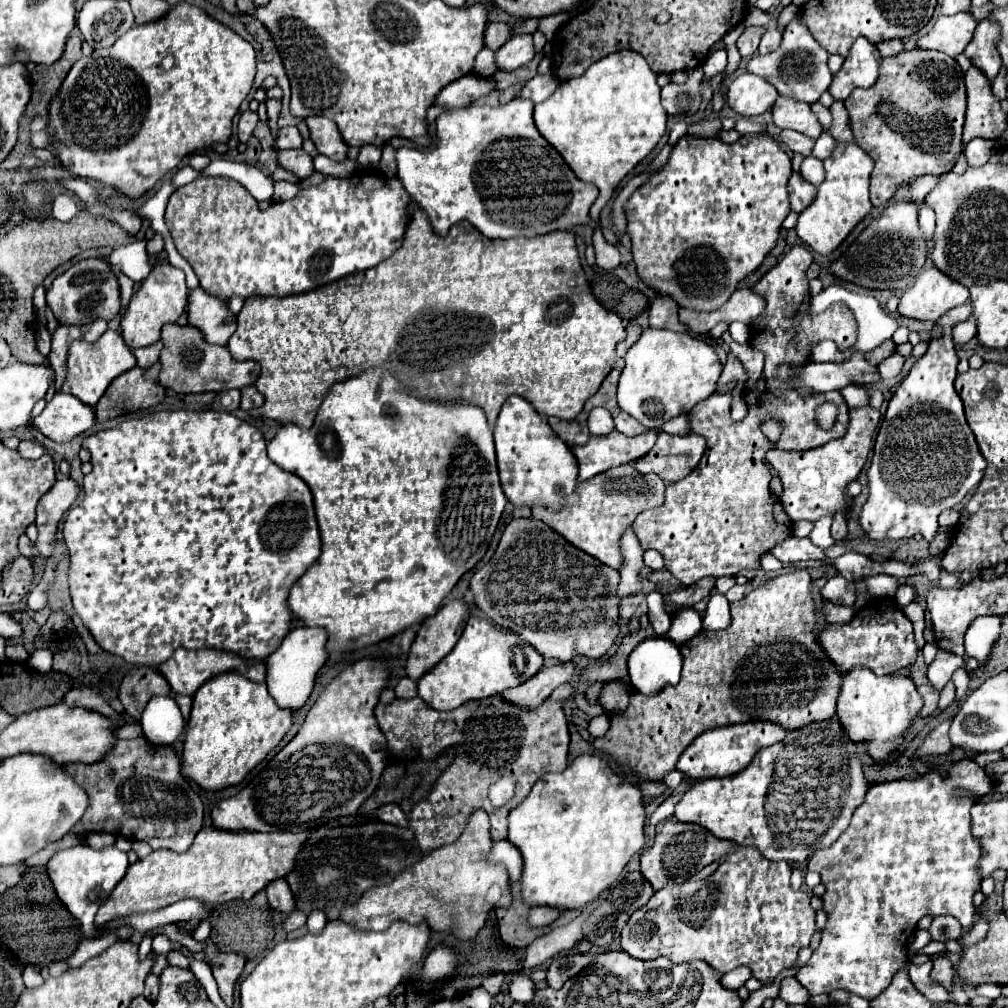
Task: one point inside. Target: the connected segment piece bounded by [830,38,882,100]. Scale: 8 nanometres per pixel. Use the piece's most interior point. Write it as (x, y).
(860, 70)

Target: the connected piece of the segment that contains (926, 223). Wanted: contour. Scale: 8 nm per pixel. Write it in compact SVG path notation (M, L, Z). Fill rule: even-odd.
M923 203L920 206L919 212L919 225L925 236L932 238L935 229L935 213L934 211L926 204Z

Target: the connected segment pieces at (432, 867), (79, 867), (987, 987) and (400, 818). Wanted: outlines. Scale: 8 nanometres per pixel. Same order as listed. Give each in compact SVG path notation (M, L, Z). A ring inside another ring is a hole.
M476 810L470 816L464 834L454 844L448 844L448 846L432 850L428 856L424 856L424 860L420 860L414 868L404 870L388 886L378 886L378 888L368 890L354 906L346 906L342 910L340 920L348 922L348 924L354 924L360 930L386 930L396 920L402 920L402 922L408 922L408 924L428 922L428 926L432 930L452 934L458 940L470 940L484 926L488 912L492 908L498 908L498 904L494 902L494 896L498 896L498 894L490 892L494 886L496 886L496 890L500 890L504 902L508 906L512 906L510 880L508 880L508 872L506 872L504 864L492 864L488 860L488 852L492 850L492 844L494 842L490 840L490 820L488 820L488 814Z
M80 844L80 846L68 848L68 850L58 850L46 864L46 872L54 884L58 898L66 904L70 914L76 920L80 920L82 932L88 938L96 936L98 930L94 926L94 916L96 916L98 908L108 900L114 886L124 878L126 870L128 870L126 852L122 852L114 846L94 850L88 844Z
M980 984L980 986L976 986L978 996L986 996L990 1000L996 1000L1000 996L1000 990L1002 990L1002 986L998 986L998 984Z
M386 804L381 806L377 810L376 815L378 819L383 822L394 824L400 827L407 826L407 816L397 804Z

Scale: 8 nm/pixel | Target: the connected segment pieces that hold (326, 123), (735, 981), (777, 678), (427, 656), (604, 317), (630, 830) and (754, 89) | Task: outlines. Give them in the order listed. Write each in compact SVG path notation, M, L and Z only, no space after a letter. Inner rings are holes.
M312 116L306 118L308 130L310 130L310 138L316 146L316 150L332 160L346 160L346 142L342 140L336 124L328 118L322 116Z
M740 966L740 968L736 968L736 970L732 970L732 972L728 972L728 974L722 976L722 986L728 988L728 990L738 990L740 986L744 986L744 982L748 978L752 978L750 968Z
M794 570L790 574L772 578L768 584L762 584L758 588L754 588L746 598L738 600L732 604L732 624L726 630L710 631L702 630L696 638L692 638L690 642L682 644L682 658L684 658L684 668L682 668L682 680L678 682L678 686L666 686L662 692L652 694L652 696L642 696L640 692L632 692L630 694L630 706L624 714L620 716L610 716L610 730L601 737L593 739L593 747L603 753L614 756L616 760L628 764L630 768L634 768L638 772L638 776L648 778L648 780L662 780L668 772L676 770L676 762L680 758L680 754L686 750L686 746L700 736L706 730L712 728L720 728L720 726L728 726L728 724L742 724L742 722L754 722L754 720L770 720L776 724L782 724L784 728L802 728L810 722L822 722L828 720L836 714L836 700L838 700L838 692L840 692L840 674L834 668L834 664L828 660L828 656L824 654L824 650L818 644L818 638L814 636L814 602L810 598L810 574L808 570Z
M452 600L446 606L442 606L434 616L430 616L428 620L422 622L416 640L412 642L410 650L408 650L408 660L406 660L406 676L412 680L420 680L432 666L436 666L458 642L458 638L462 636L466 618L468 618L468 606L464 604L464 600Z
M416 210L414 218L411 218L404 236L404 244L400 250L396 250L388 260L380 262L378 266L358 272L358 274L350 274L346 278L340 278L336 282L324 284L312 292L306 294L292 294L292 296L250 296L244 300L244 306L238 314L238 330L236 334L230 338L228 342L228 350L232 352L232 356L236 360L240 358L248 358L248 360L256 360L262 366L262 374L256 382L256 388L260 394L264 394L266 402L262 406L262 416L276 420L280 424L298 424L300 428L310 428L314 424L316 412L324 400L324 396L328 394L328 390L336 384L336 382L344 382L352 376L358 376L366 370L372 368L384 368L388 370L394 378L398 378L398 382L412 392L412 396L416 398L428 398L428 400L444 400L444 402L452 402L452 400L464 400L468 404L478 404L488 418L488 424L492 426L498 418L500 406L504 404L504 400L512 394L522 396L524 400L528 400L534 410L542 416L558 416L564 420L572 420L580 414L584 402L598 392L602 380L606 378L606 374L610 372L610 368L616 362L616 344L620 340L624 340L626 336L626 328L622 324L622 320L606 310L590 292L590 286L584 278L582 272L582 264L580 264L580 256L578 256L578 248L574 242L574 234L566 232L566 230L556 230L552 234L544 234L544 236L534 236L534 238L508 238L508 240L488 240L484 238L470 222L458 222L450 228L446 238L436 236L436 232L430 226L428 216L422 210Z
M580 754L560 774L544 774L528 798L508 814L508 840L524 856L522 898L532 906L582 908L612 886L628 860L644 846L644 802L640 788L614 772L606 760L594 754Z
M740 74L728 86L728 104L742 116L760 116L776 102L776 88L756 74Z

